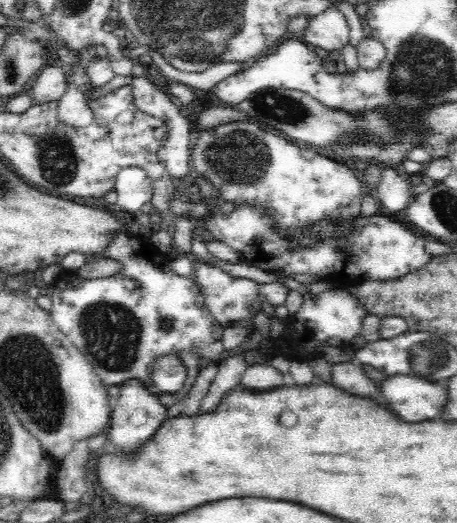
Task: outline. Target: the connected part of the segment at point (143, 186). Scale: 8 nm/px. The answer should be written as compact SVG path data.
M126 167L116 175L114 191L118 195L119 209L141 211L141 205L151 200L151 180L144 169Z

